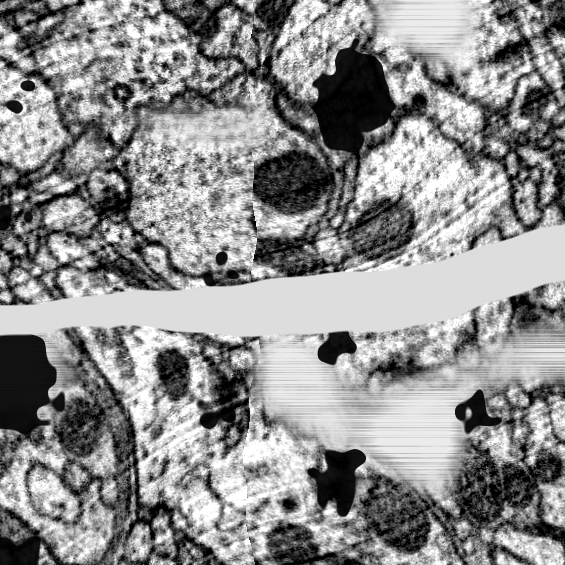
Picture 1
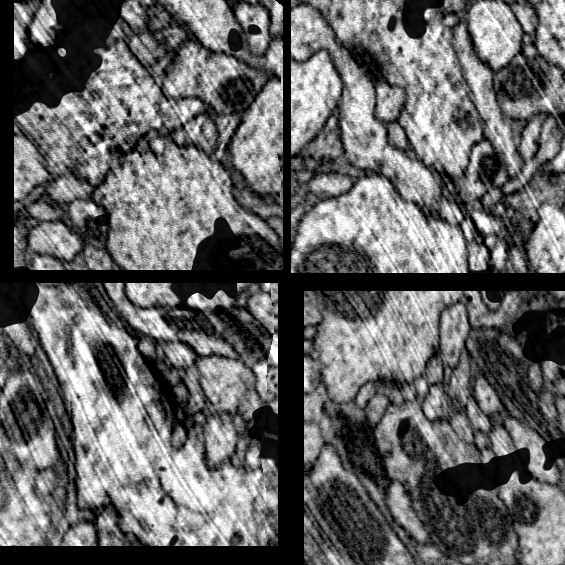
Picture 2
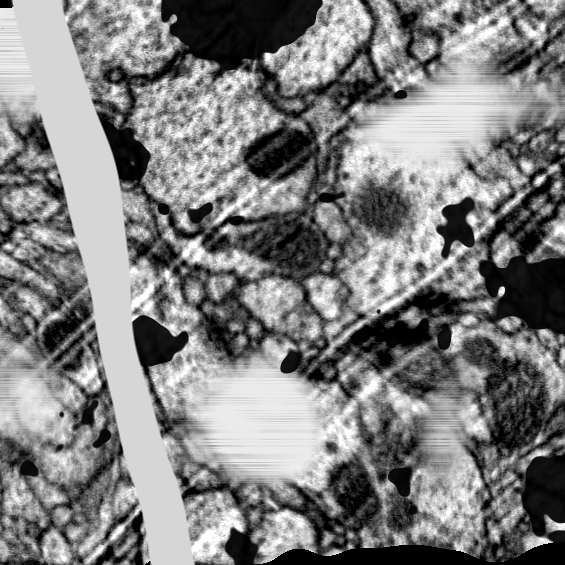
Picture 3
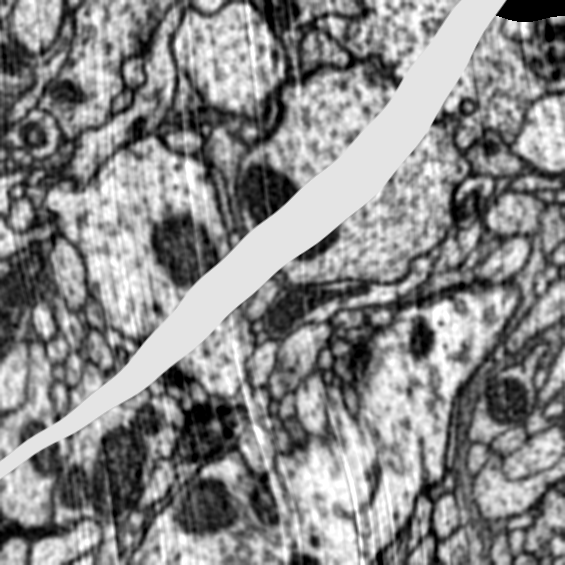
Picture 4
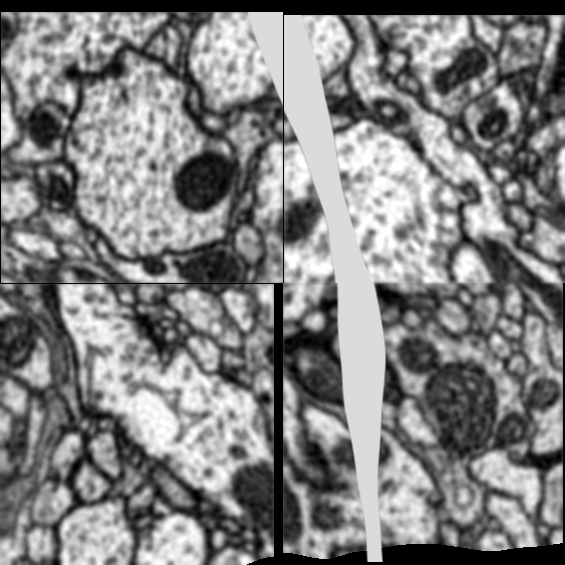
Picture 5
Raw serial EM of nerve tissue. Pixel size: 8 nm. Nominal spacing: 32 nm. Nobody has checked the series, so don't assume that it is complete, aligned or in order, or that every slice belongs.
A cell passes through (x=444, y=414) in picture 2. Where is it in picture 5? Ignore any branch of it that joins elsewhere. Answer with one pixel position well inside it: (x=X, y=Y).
(x=454, y=317)

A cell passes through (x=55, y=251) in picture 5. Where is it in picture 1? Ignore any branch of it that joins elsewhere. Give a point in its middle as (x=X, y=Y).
(x=64, y=248)

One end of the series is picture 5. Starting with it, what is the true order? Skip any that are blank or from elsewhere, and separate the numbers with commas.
5, 3, 4, 1, 2

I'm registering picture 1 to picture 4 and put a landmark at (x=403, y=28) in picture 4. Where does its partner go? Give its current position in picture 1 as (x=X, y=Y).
(x=164, y=55)

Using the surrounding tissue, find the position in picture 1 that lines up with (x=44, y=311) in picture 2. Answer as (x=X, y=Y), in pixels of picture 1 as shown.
(x=77, y=289)

